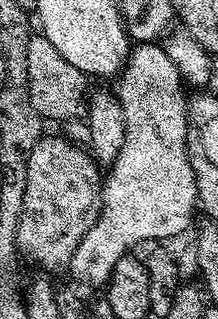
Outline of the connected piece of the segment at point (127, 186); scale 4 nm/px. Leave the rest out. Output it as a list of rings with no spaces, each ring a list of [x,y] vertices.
[[[136,43],[131,46],[128,63],[119,74],[119,81],[120,106],[122,115],[126,115],[126,139],[118,151],[118,159],[114,159],[103,178],[97,219],[78,243],[74,255],[70,255],[70,263],[66,267],[66,274],[80,297],[92,297],[99,289],[101,292],[100,264],[113,260],[112,249],[127,250],[124,248],[128,245],[128,228],[184,229],[192,221],[192,212],[198,209],[196,180],[186,151],[186,86],[180,80],[178,67],[174,67],[170,55],[166,55],[163,44]]]

